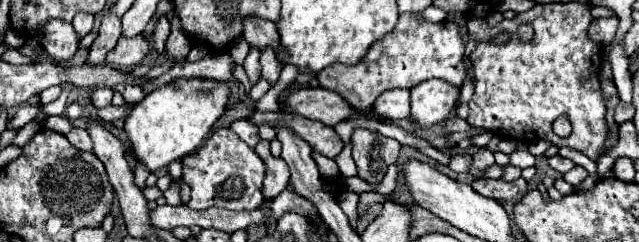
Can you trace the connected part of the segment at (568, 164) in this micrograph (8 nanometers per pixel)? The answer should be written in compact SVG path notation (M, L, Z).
M556 154L554 158L548 158L548 162L550 162L550 166L552 166L554 170L558 170L558 172L568 172L568 170L576 168L576 164L574 164L572 160L566 160L566 158L562 158L560 154Z

